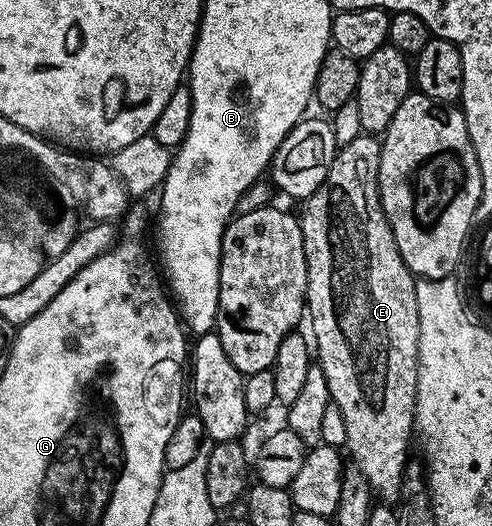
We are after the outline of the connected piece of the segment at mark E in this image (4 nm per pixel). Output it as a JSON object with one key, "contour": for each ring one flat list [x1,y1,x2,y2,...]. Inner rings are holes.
{"contour":[[363,135,352,139,352,143,341,146,335,152,332,163,328,167,328,175,324,183,311,197,305,198,306,205,300,212,302,223,302,242,304,243,304,255,306,256,306,309,308,321,310,317,310,329,314,332,312,345,316,350,317,364,322,366,324,379,328,379,328,391,333,404,340,407,340,413,344,415,344,425,348,427,345,448,350,449,349,460,360,471,364,471,364,479,368,479,370,488,374,490,375,498,386,503,394,503,398,496,401,498,406,483,406,466,411,460,410,432,415,432,414,404,416,403,416,391,418,390,418,328,420,327,420,315,416,307,416,278,410,269,400,259,400,251,396,247,396,239,392,235,392,227,382,210,380,203,380,191,378,190,378,172,380,171,381,140,374,135]]}

